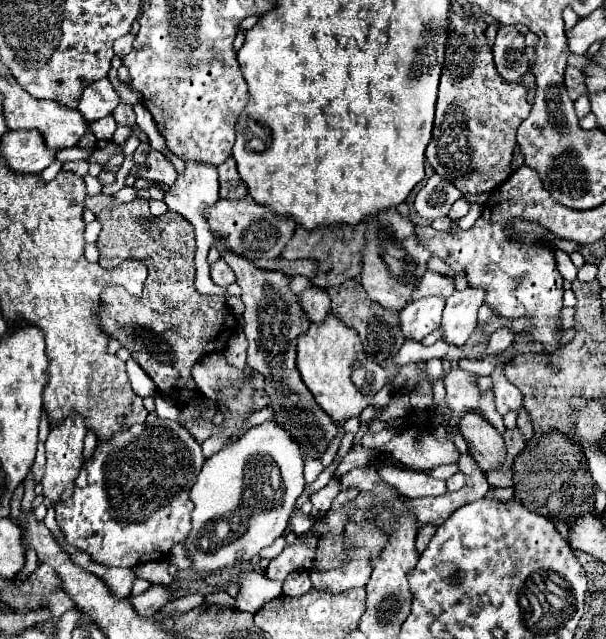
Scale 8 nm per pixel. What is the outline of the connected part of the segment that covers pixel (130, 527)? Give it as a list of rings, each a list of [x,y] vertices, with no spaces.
[[[155,419],[151,425],[149,423],[139,423],[139,425],[133,425],[129,431],[121,431],[121,433],[113,435],[113,439],[109,439],[109,441],[99,441],[93,459],[85,461],[83,473],[79,473],[79,477],[75,481],[73,495],[65,503],[55,505],[57,523],[59,523],[61,531],[65,533],[65,541],[71,543],[73,547],[81,549],[81,551],[87,551],[95,563],[101,563],[101,565],[107,565],[107,567],[129,567],[131,569],[131,567],[147,563],[147,561],[165,561],[171,547],[177,545],[177,543],[183,543],[187,539],[189,531],[191,531],[193,503],[189,499],[189,491],[191,491],[191,487],[193,487],[201,467],[203,467],[203,461],[205,461],[205,457],[201,453],[201,445],[189,435],[189,431],[181,423],[169,421],[169,419]]]

